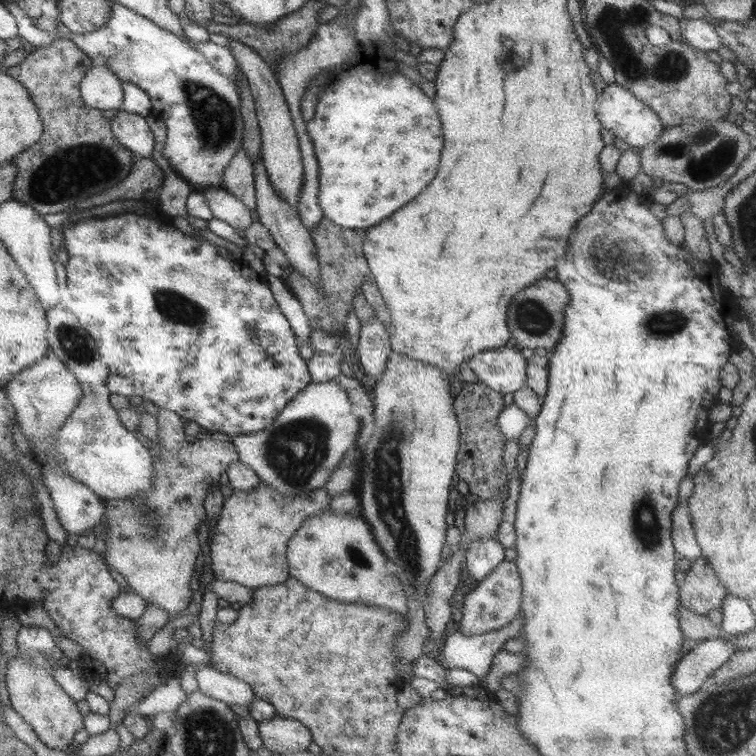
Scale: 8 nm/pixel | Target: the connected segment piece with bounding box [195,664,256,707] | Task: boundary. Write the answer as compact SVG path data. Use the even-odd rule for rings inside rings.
M211 664L198 667L195 678L199 692L227 705L238 704L247 707L256 697L247 682L220 672Z

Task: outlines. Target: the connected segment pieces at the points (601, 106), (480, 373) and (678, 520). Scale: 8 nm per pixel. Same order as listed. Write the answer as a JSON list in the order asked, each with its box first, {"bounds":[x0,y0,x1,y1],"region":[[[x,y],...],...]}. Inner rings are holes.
[{"bounds":[597,83,663,148],"region":[[[612,83],[608,85],[597,98],[597,117],[603,124],[603,128],[614,134],[615,138],[624,140],[630,148],[650,146],[658,140],[663,133],[663,124],[659,116],[646,103],[638,100],[629,90],[622,86]]]},{"bounds":[466,347,527,395],"region":[[[498,347],[467,358],[466,364],[475,372],[479,382],[505,395],[527,384],[527,359],[519,348]]]},{"bounds":[671,502,701,561],"region":[[[688,502],[677,504],[671,514],[671,521],[672,540],[678,557],[691,561],[701,558]]]}]

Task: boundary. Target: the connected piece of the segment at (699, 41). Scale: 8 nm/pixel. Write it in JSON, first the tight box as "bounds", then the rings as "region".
{"bounds":[679,17,722,51],"region":[[[682,17],[679,20],[683,37],[701,51],[718,51],[722,46],[717,28],[706,20],[690,20]]]}

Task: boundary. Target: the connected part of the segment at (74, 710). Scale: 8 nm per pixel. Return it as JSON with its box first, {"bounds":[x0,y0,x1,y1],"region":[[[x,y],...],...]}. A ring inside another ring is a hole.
{"bounds":[7,654,84,750],"region":[[[16,654],[7,662],[7,684],[12,708],[32,727],[37,737],[52,750],[68,748],[74,734],[84,728],[83,716],[76,701],[59,686],[50,669],[32,666]]]}

